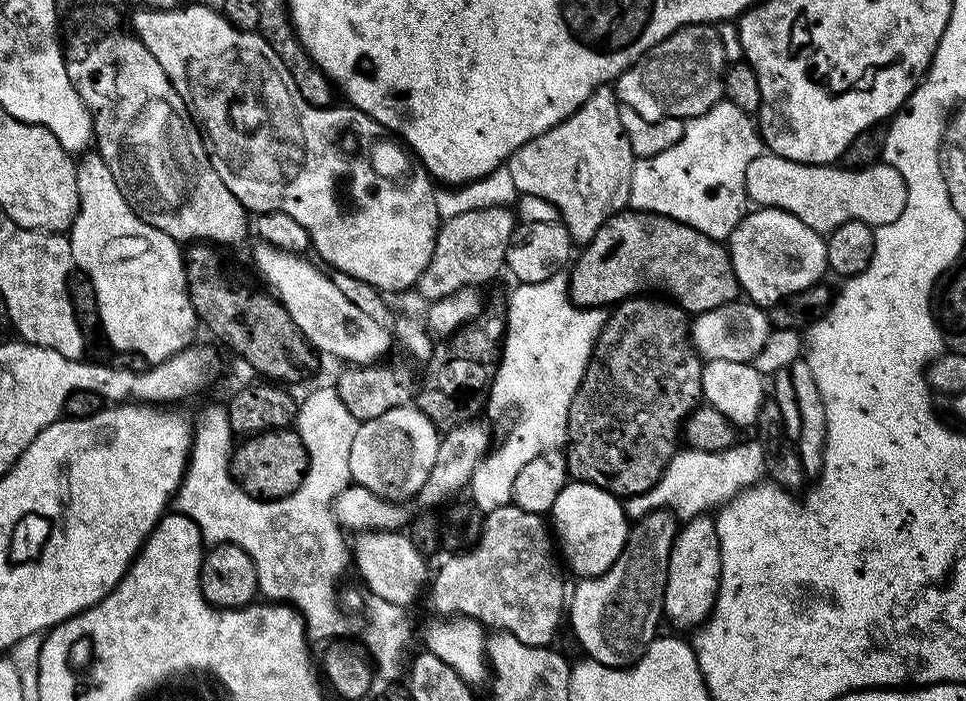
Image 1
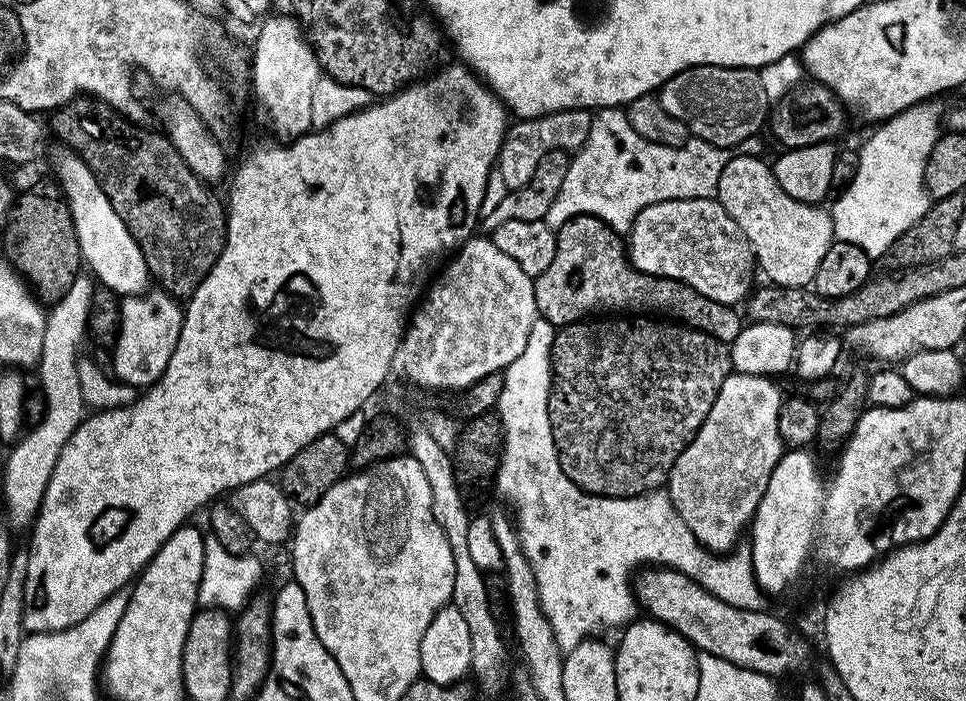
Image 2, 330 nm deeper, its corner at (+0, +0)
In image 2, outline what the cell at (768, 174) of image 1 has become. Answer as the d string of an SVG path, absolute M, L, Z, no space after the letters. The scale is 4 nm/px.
M733 155L732 160L726 162L722 170L722 178L718 178L715 199L719 200L726 214L730 214L734 222L738 222L742 234L746 234L750 242L759 271L765 272L772 279L769 281L773 285L781 288L808 288L822 262L822 257L825 256L826 250L830 250L834 242L832 213L819 203L807 204L790 197L775 180L771 167L768 164L764 165L764 162L758 156Z

